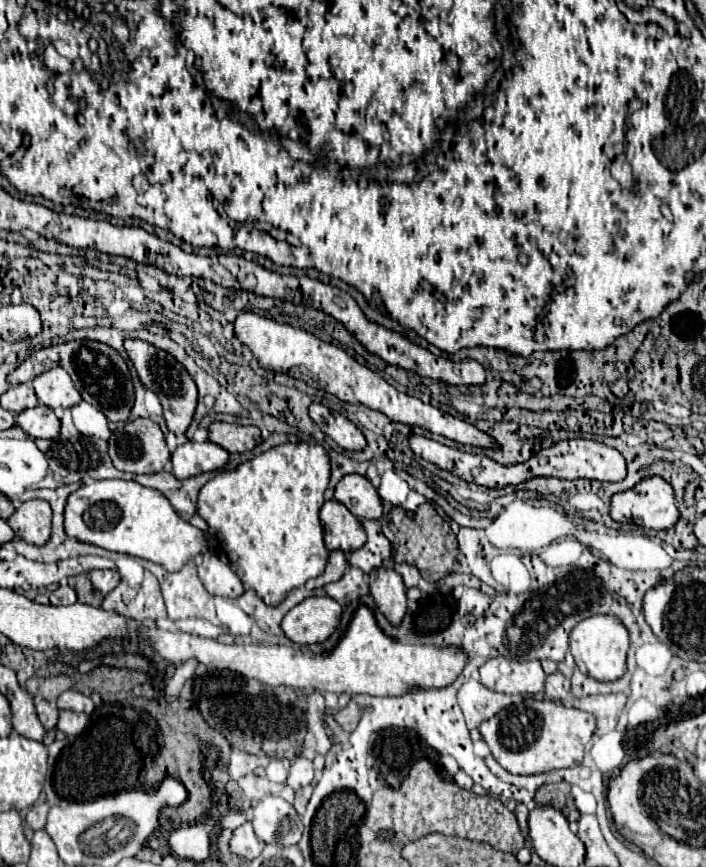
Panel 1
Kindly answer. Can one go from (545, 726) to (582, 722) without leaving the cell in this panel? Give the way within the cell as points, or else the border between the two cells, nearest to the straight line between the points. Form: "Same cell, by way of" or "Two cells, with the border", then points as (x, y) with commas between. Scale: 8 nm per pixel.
Same cell, by way of (564, 724)

